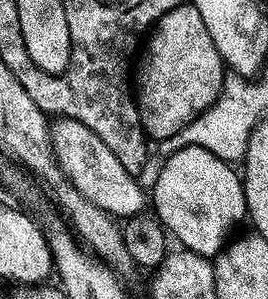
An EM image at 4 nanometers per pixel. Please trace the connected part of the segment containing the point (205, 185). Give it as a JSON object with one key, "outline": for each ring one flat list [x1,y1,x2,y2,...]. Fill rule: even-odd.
{"outline":[[189,145,165,160,154,181,154,193,152,189,153,212,181,248,213,258,223,252,233,229,247,216,243,178,231,162,220,160,212,151,204,151,204,147]]}

